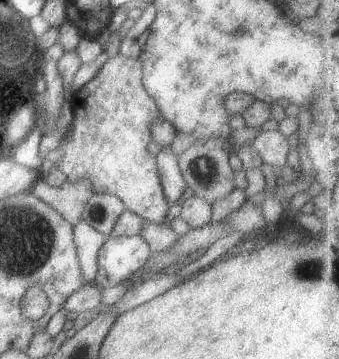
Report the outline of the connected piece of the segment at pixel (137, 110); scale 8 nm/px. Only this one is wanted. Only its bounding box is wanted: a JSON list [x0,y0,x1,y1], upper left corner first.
[55,53,168,224]

